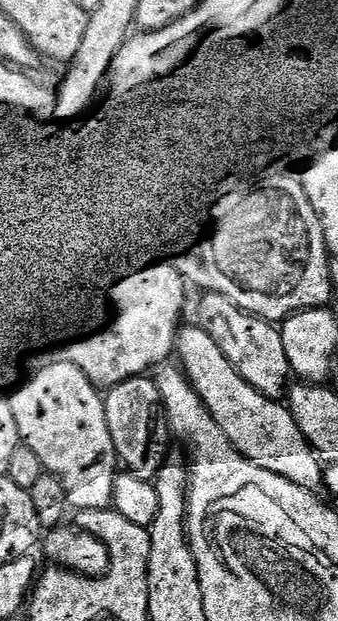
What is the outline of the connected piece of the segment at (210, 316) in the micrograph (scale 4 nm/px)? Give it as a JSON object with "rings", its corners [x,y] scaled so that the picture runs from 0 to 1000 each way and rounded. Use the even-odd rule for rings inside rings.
{"rings":[[[604,470],[595,478],[589,527],[604,528],[609,538],[621,538],[621,544],[633,544],[633,551],[645,551],[657,570],[669,570],[669,576],[686,585],[692,596],[704,596],[704,602],[716,602],[716,609],[728,609],[728,615],[740,615],[740,622],[751,622],[751,628],[763,628],[802,644],[828,644],[858,623],[852,605],[861,607],[867,597],[846,576],[846,562],[834,557],[834,538],[825,527],[769,509],[751,509],[746,504],[716,499],[701,490],[680,486],[680,480],[669,480],[669,473]]]}

